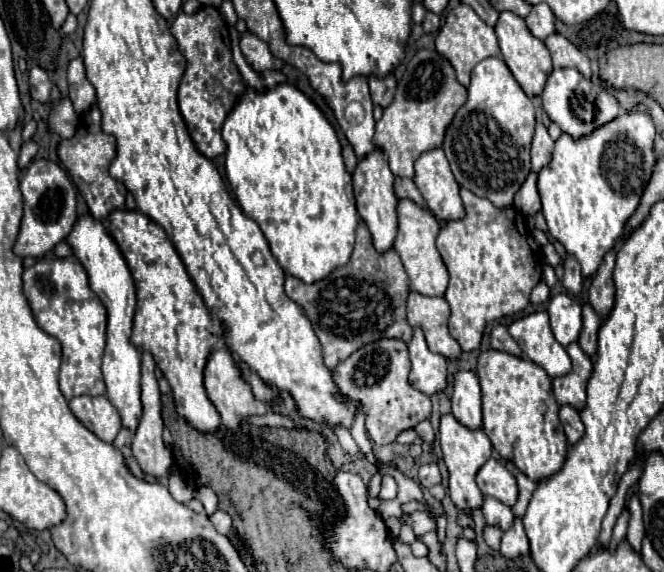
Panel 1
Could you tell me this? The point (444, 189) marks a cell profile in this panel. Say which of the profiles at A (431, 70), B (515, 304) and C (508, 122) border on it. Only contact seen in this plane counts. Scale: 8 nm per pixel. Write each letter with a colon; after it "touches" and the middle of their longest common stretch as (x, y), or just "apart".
A: touches (419, 155)
B: touches (462, 205)
C: touches (449, 166)

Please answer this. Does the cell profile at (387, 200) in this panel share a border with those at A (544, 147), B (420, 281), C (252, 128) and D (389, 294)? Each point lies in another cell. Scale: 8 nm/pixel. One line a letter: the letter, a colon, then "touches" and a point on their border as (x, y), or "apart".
A: apart
B: touches (396, 222)
C: touches (354, 195)
D: touches (371, 237)

